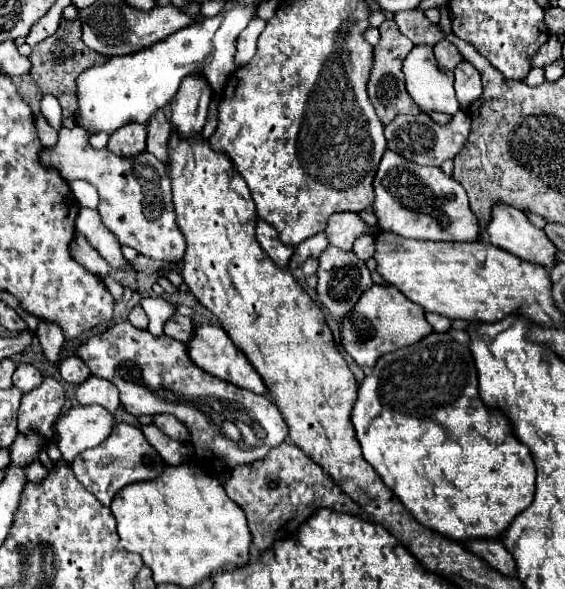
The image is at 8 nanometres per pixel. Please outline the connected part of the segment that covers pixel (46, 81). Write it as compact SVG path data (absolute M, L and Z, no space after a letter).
M63 19L59 25L59 31L51 37L47 37L45 41L37 43L33 47L31 53L31 77L35 79L35 83L39 85L41 93L51 93L59 99L61 109L63 109L63 125L65 127L75 127L75 89L77 89L77 75L85 69L85 67L93 67L93 65L103 65L107 61L105 55L99 55L95 51L91 51L83 41L81 41L81 21L79 19Z

